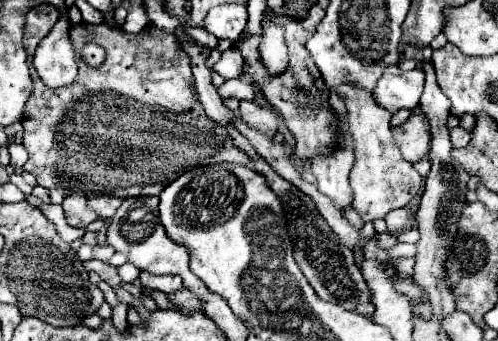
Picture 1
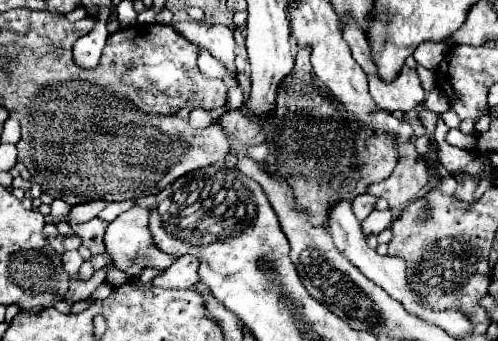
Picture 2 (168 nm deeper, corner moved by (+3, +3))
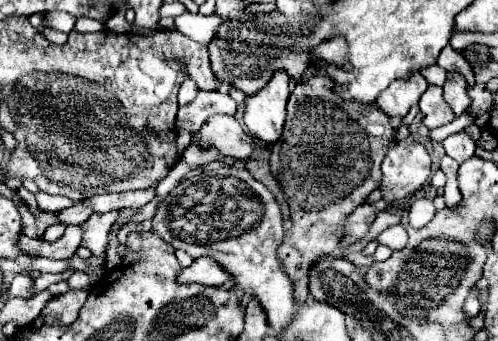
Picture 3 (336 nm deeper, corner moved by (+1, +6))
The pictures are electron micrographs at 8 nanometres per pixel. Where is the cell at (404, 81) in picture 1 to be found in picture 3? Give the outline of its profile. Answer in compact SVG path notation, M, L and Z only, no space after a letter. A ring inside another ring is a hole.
M412 74L409 79L395 80L376 98L376 106L392 116L406 116L412 106L418 104L420 96L426 92L428 82L422 74Z

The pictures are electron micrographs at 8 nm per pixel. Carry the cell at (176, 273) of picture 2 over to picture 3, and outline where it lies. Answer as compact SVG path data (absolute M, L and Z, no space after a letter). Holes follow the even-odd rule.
M196 258L192 266L184 268L182 276L178 276L180 284L198 282L202 286L222 286L228 280L232 280L232 276L212 258Z

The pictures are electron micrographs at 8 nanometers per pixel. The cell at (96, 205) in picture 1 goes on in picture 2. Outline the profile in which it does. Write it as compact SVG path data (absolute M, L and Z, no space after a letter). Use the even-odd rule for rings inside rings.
M88 201L88 203L80 203L80 205L74 205L70 215L76 223L84 223L84 221L90 221L94 217L98 217L98 213L106 207L106 201Z

